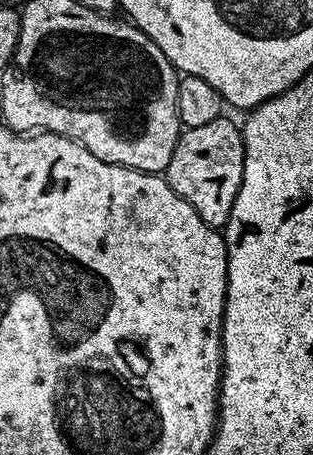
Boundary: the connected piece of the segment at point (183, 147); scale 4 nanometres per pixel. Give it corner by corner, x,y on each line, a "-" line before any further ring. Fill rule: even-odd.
224,116
212,120
210,124
201,124
201,128
186,128
180,133
173,148
165,177
173,192
181,196
205,220
205,224
216,228
227,225
229,212
233,212
233,200
241,188
241,176
245,168
243,151
243,131

